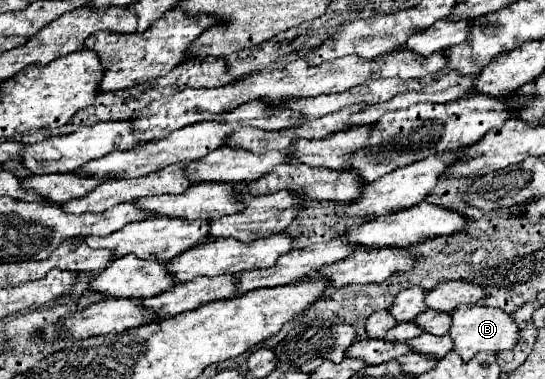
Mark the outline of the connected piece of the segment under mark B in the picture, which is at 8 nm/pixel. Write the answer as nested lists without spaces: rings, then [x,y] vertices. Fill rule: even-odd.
[[[464,304],[450,312],[452,326],[450,326],[450,338],[454,340],[454,352],[460,354],[464,362],[468,362],[478,352],[502,352],[512,350],[518,340],[518,326],[516,322],[502,312],[500,308],[486,308],[480,304]]]

